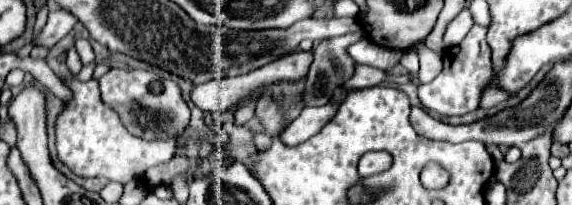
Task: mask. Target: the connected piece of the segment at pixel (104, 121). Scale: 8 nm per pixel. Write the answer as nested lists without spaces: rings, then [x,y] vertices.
[[[70,77],[64,81],[72,91],[74,99],[68,101],[66,111],[56,121],[56,149],[58,157],[80,177],[106,177],[110,181],[126,183],[130,179],[138,179],[152,165],[160,165],[170,161],[176,153],[176,139],[168,141],[146,141],[140,137],[132,137],[126,127],[120,123],[120,117],[100,103],[100,93],[96,87],[96,79],[88,83],[76,81]]]

